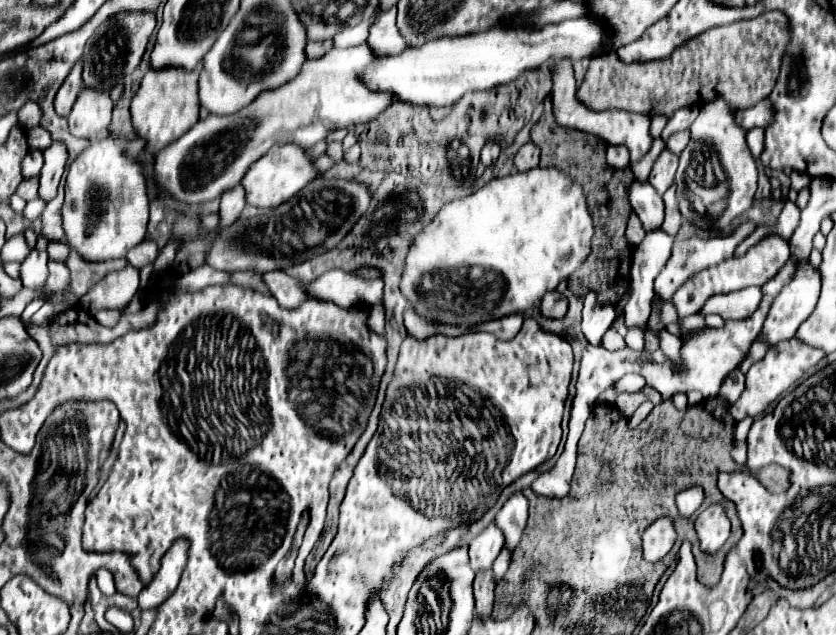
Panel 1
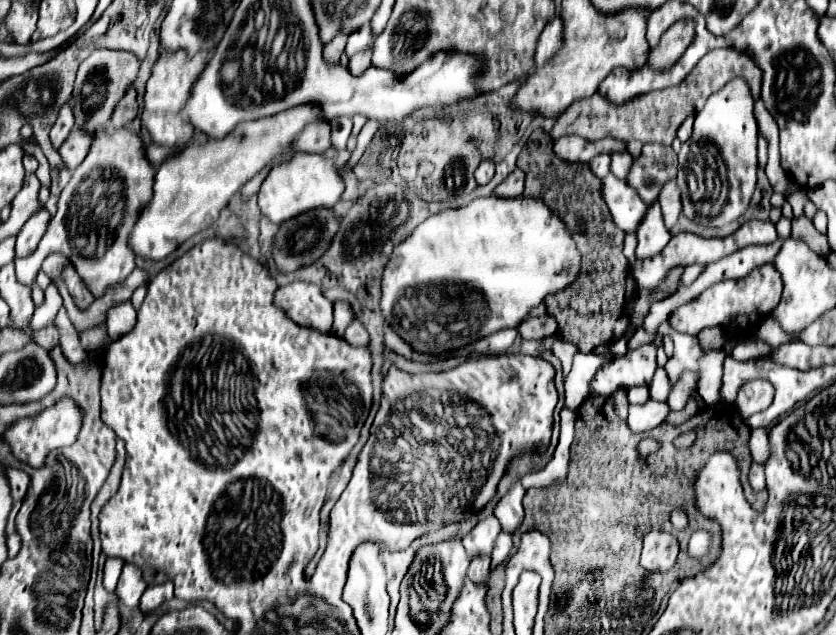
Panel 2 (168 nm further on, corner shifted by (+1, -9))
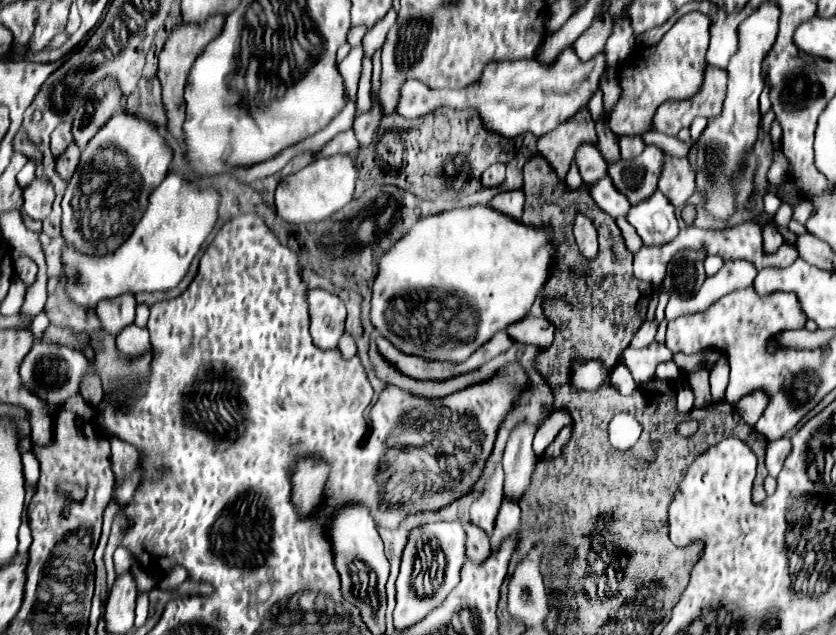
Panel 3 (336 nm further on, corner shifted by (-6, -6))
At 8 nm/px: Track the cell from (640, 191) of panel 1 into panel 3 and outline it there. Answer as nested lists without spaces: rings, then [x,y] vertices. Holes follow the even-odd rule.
[[[602,177],[600,181],[590,185],[590,197],[604,213],[608,213],[614,219],[626,217],[626,213],[630,209],[628,199],[612,185],[612,181],[608,177]]]

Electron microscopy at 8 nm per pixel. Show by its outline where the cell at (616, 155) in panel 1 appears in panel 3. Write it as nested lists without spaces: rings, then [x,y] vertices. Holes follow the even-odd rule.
[[[584,143],[576,151],[576,167],[580,171],[580,177],[586,185],[592,185],[600,177],[606,175],[606,161],[592,143]]]

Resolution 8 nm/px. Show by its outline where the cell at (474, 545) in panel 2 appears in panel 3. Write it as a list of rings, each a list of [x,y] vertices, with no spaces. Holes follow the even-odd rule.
[[[498,463],[494,475],[484,485],[484,491],[470,507],[470,521],[480,529],[484,529],[488,535],[492,535],[494,521],[502,503],[502,493],[504,493],[504,471],[502,463]]]

